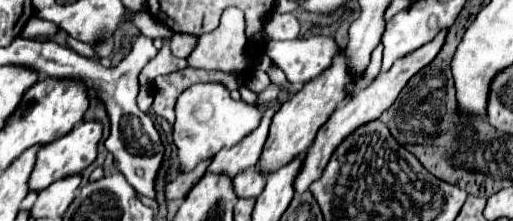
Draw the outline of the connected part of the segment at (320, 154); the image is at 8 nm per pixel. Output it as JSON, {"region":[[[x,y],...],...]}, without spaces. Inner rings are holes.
{"region":[[[444,31],[444,33],[438,33],[438,37],[434,37],[434,41],[422,45],[418,51],[414,51],[414,53],[410,53],[410,55],[398,59],[398,61],[390,67],[390,71],[380,73],[368,87],[358,89],[358,91],[354,93],[354,97],[352,97],[348,103],[340,105],[340,107],[330,115],[330,119],[320,127],[320,131],[318,131],[314,143],[312,143],[310,149],[306,151],[306,157],[304,157],[304,161],[302,161],[302,167],[300,167],[300,171],[298,171],[296,179],[294,179],[294,191],[296,191],[296,195],[302,195],[316,179],[322,177],[322,173],[324,173],[324,169],[326,169],[330,157],[334,155],[336,147],[338,147],[350,133],[354,133],[358,127],[366,125],[368,121],[378,119],[378,117],[396,101],[396,97],[400,95],[400,91],[404,89],[404,85],[408,83],[408,79],[410,79],[414,73],[418,73],[424,65],[428,65],[434,55],[438,55],[438,49],[442,47],[444,37],[446,37],[446,31]]]}

